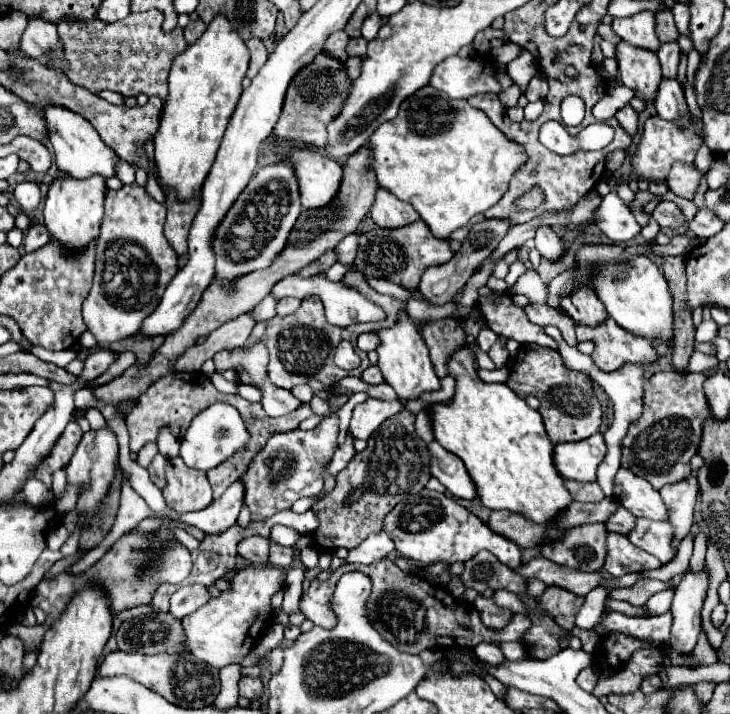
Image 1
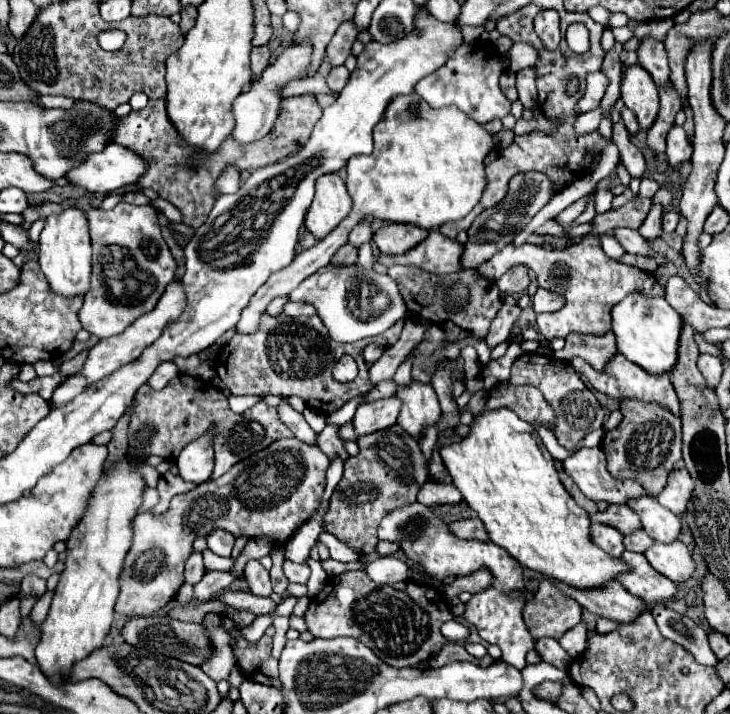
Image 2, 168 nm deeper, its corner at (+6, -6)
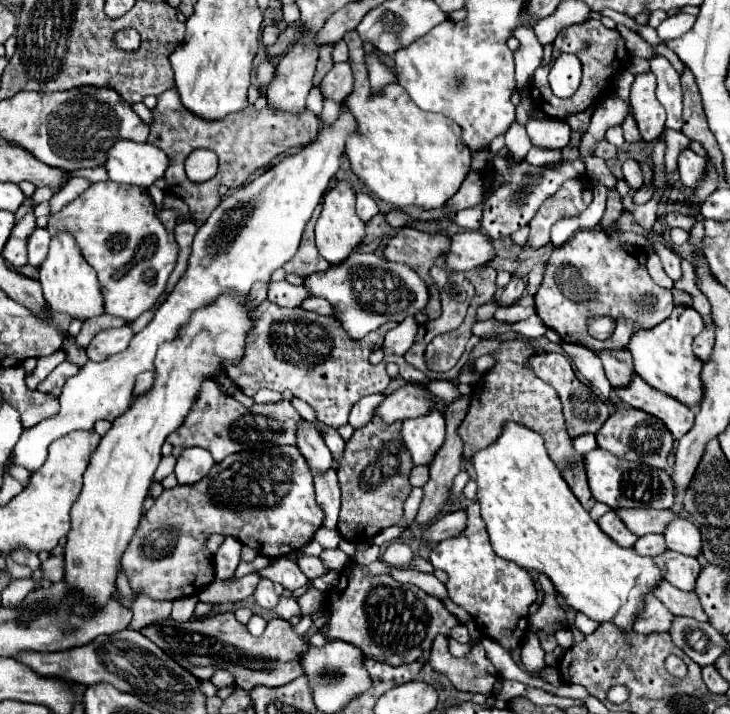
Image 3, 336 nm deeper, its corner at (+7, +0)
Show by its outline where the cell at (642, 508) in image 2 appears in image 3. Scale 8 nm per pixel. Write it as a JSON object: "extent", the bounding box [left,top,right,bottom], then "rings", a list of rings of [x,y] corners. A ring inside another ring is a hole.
{"extent":[664,518,702,558],"rings":[[[678,518],[672,524],[668,524],[664,532],[668,550],[680,552],[684,556],[698,558],[702,554],[702,540],[700,540],[700,530],[686,518]]]}

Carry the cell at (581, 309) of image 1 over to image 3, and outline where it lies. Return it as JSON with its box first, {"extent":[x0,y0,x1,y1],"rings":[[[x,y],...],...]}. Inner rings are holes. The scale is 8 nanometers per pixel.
{"extent":[598,350,634,388],"rings":[[[608,350],[608,352],[600,352],[598,356],[604,364],[604,372],[610,384],[614,388],[626,388],[634,376],[634,364],[632,364],[630,352],[628,350]]]}

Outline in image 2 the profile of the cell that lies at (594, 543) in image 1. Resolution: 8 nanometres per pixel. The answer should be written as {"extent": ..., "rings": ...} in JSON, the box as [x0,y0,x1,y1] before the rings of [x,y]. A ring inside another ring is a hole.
{"extent":[591,524,625,558],"rings":[[[591,524],[591,542],[593,542],[595,546],[599,546],[603,552],[607,552],[611,558],[619,558],[621,552],[625,550],[621,538],[623,538],[623,534],[617,532],[617,530],[611,528],[611,526]]]}

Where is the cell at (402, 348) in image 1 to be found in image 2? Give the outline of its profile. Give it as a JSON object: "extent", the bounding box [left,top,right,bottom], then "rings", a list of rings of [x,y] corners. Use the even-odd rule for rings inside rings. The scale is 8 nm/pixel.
{"extent":[395,380,441,438],"rings":[[[411,380],[409,386],[397,386],[395,398],[403,404],[397,424],[401,424],[401,428],[413,438],[419,438],[419,434],[437,422],[441,414],[435,390],[419,380]]]}

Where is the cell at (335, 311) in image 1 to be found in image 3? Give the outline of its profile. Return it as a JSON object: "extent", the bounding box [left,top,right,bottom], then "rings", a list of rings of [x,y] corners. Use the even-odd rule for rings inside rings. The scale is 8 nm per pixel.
{"extent":[304,252,430,340],"rings":[[[354,252],[344,264],[330,268],[328,272],[310,274],[304,286],[336,308],[336,318],[348,328],[350,336],[356,336],[356,340],[390,320],[402,322],[404,318],[418,314],[430,298],[426,282],[408,264],[390,262],[382,256],[362,252]]]}

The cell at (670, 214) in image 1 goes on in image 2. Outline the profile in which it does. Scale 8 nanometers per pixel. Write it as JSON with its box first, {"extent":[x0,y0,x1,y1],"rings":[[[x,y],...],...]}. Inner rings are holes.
{"extent":[661,210,679,234],"rings":[[[673,210],[665,212],[665,214],[663,214],[663,218],[661,218],[663,232],[667,232],[667,234],[675,232],[675,226],[677,226],[677,222],[679,222],[679,214],[677,214],[677,212],[673,212]]]}

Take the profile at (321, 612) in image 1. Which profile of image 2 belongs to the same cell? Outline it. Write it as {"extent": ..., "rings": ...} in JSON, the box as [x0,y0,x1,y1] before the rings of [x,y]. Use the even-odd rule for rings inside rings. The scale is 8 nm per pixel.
{"extent":[305,570,488,668],"rings":[[[353,570],[343,576],[329,580],[325,588],[311,600],[305,612],[307,630],[315,638],[335,638],[335,636],[353,636],[373,648],[373,652],[393,668],[401,666],[417,666],[425,660],[431,660],[439,654],[439,650],[447,644],[441,634],[441,624],[447,620],[463,622],[471,628],[471,636],[467,642],[480,643],[488,647],[488,643],[479,638],[477,630],[463,618],[453,616],[449,604],[441,600],[443,596],[425,584],[417,584],[413,580],[379,586],[365,572]]]}

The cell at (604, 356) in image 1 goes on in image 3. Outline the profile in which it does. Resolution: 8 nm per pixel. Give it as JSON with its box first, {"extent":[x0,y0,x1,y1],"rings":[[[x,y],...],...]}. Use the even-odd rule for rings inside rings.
{"extent":[614,376,694,442],"rings":[[[634,376],[628,388],[614,388],[614,392],[628,406],[662,420],[676,442],[694,426],[694,412],[690,408],[684,408],[684,404],[672,400],[670,396],[656,392],[652,386],[640,380],[640,376]]]}

